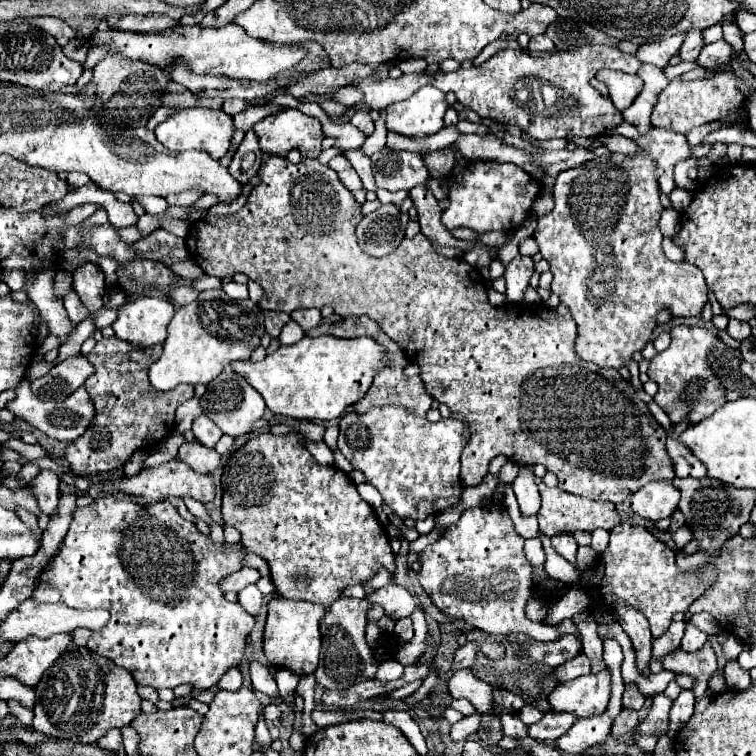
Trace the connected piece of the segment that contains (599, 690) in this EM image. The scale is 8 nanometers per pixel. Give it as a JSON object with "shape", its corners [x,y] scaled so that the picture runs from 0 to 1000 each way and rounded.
{"shape":[[[792,888],[747,901],[726,919],[731,940],[758,940],[766,948],[795,946],[808,922],[808,890]]]}

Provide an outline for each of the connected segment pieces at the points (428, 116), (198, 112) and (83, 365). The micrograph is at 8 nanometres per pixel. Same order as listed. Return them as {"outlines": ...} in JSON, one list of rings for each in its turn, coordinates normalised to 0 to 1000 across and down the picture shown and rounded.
{"outlines":[[[[557,115],[541,131],[509,142],[509,165],[515,173],[538,181],[573,179],[586,168],[586,152],[594,144],[589,123],[575,115]]],[[[271,142],[237,144],[221,160],[208,165],[205,179],[210,189],[224,200],[263,197],[263,200],[274,200],[282,210],[292,210],[303,200],[303,187],[308,181],[308,157],[295,144],[271,144]]],[[[94,472],[75,480],[62,496],[41,504],[41,517],[54,530],[89,528],[99,515],[104,515],[120,496],[126,485],[115,472]]]]}

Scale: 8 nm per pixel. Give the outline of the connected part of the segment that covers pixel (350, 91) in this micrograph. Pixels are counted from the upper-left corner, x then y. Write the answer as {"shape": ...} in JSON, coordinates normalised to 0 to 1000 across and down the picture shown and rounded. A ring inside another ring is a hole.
{"shape":[[[455,114],[440,124],[431,124],[430,131],[450,135],[458,142],[468,142],[479,135],[480,127],[478,122],[468,115]]]}

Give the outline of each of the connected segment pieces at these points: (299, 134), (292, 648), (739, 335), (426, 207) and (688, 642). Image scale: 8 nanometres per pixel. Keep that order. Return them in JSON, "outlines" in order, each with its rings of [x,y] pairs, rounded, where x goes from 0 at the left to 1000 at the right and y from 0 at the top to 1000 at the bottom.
{"outlines":[[[[374,144],[335,165],[343,181],[343,194],[351,202],[380,208],[385,197],[396,197],[401,208],[419,208],[425,202],[427,173],[417,155],[393,144]]],[[[358,792],[356,795],[356,813],[348,840],[348,861],[358,880],[377,882],[393,893],[409,893],[419,885],[419,872],[425,861],[425,835],[422,821],[433,811],[433,803],[403,798],[403,795],[388,795],[388,792]]],[[[964,422],[962,440],[964,440],[970,448],[980,451],[980,448],[988,448],[988,446],[993,443],[993,433],[991,433],[991,427],[983,427],[983,425],[975,425],[975,422]]],[[[552,245],[544,250],[544,263],[546,271],[554,282],[554,295],[557,295],[557,308],[581,324],[594,324],[594,327],[607,327],[610,332],[618,332],[626,327],[626,321],[612,321],[602,316],[591,300],[583,295],[583,269],[562,250],[562,245]]],[[[909,824],[909,832],[906,832],[906,840],[903,840],[903,848],[901,848],[901,858],[903,861],[925,861],[935,848],[935,837],[925,835],[922,829],[917,829],[914,824]]]]}

